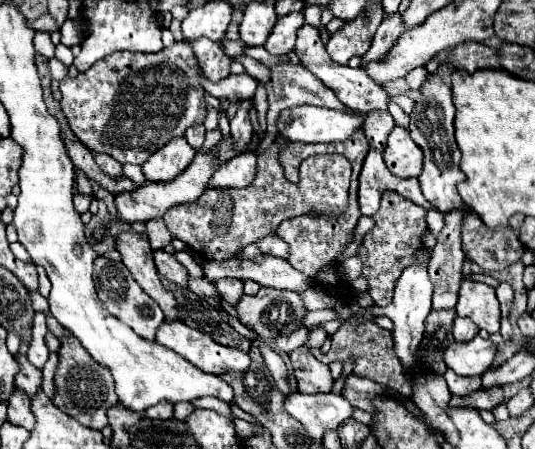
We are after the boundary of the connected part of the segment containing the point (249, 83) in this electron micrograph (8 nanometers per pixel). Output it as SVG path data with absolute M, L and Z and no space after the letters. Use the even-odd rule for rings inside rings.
M240 73L240 75L228 75L218 83L210 83L208 79L202 79L202 87L206 89L206 93L218 99L228 99L230 103L242 103L242 99L254 97L258 81L248 73Z

